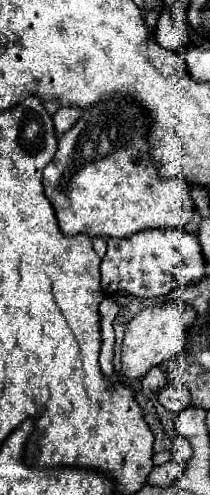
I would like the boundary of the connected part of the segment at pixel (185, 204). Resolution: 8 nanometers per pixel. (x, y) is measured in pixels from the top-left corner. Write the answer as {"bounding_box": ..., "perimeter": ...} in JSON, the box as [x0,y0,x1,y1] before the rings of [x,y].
{"bounding_box":[44,98,194,238],"perimeter":[[[114,98],[114,100],[108,100],[104,104],[92,106],[76,122],[74,128],[70,128],[64,136],[60,136],[60,140],[58,140],[58,152],[50,160],[50,164],[44,168],[44,194],[46,194],[46,198],[50,200],[50,204],[54,208],[58,226],[60,226],[60,230],[62,230],[64,236],[86,234],[90,238],[94,238],[94,236],[100,236],[100,238],[128,238],[128,236],[132,236],[132,234],[136,234],[140,230],[148,230],[148,228],[168,228],[168,226],[184,228],[188,224],[188,220],[194,214],[194,202],[190,198],[190,190],[186,188],[186,184],[180,178],[162,180],[162,178],[156,176],[156,166],[152,166],[152,162],[148,162],[148,148],[150,148],[150,144],[148,144],[148,138],[146,136],[148,136],[148,118],[146,118],[144,110],[140,110],[138,104],[134,104],[134,102],[126,100],[126,98]]]}

